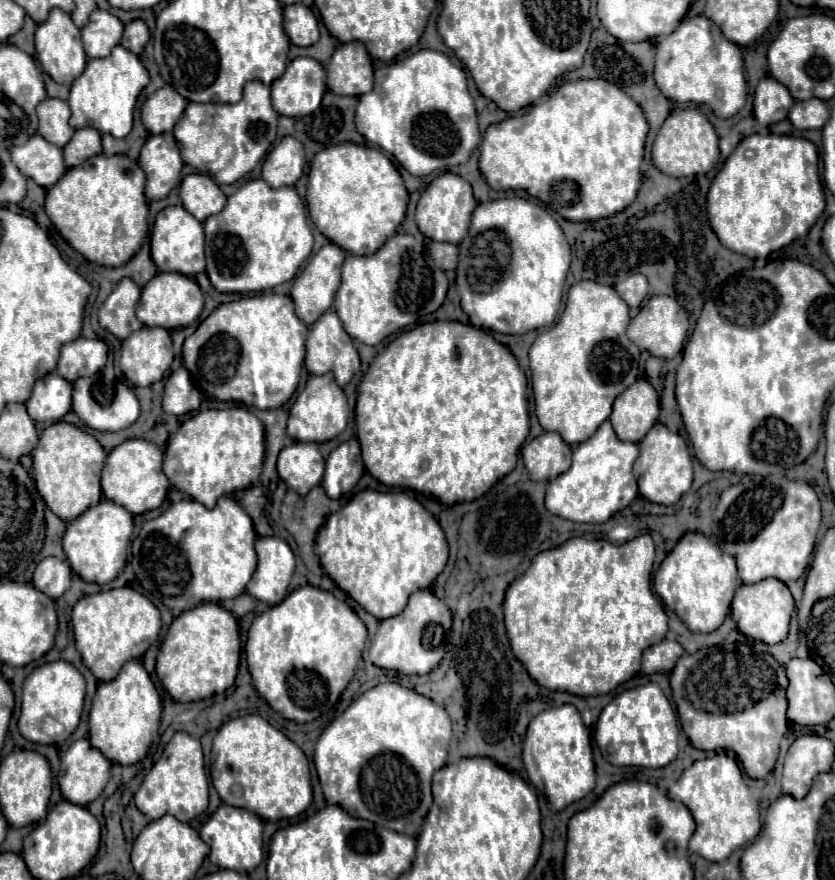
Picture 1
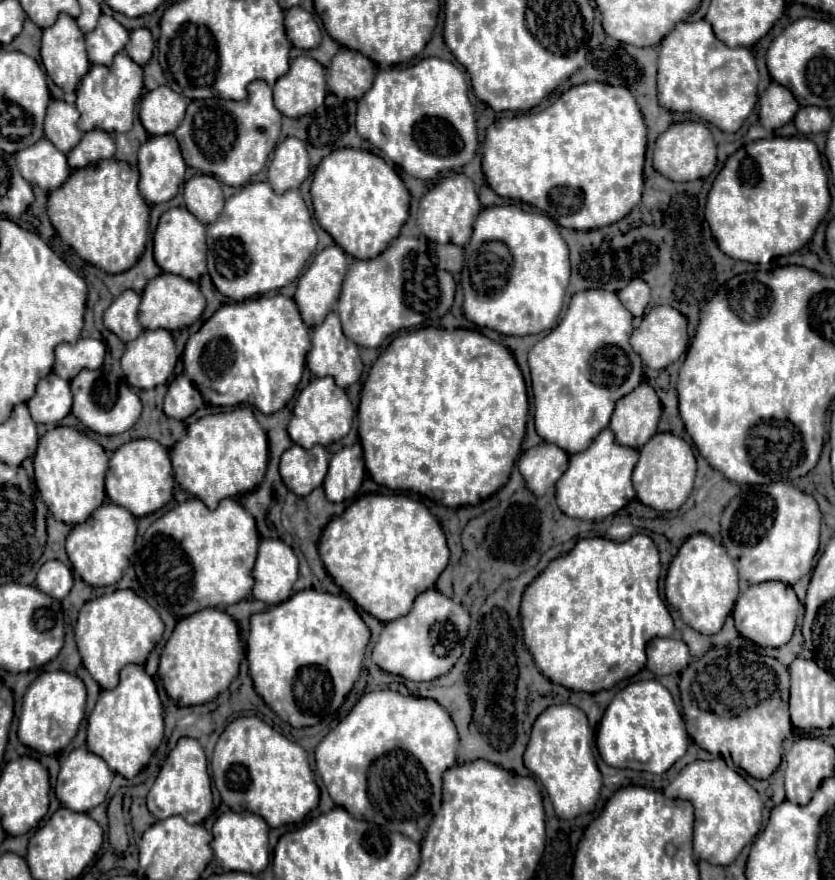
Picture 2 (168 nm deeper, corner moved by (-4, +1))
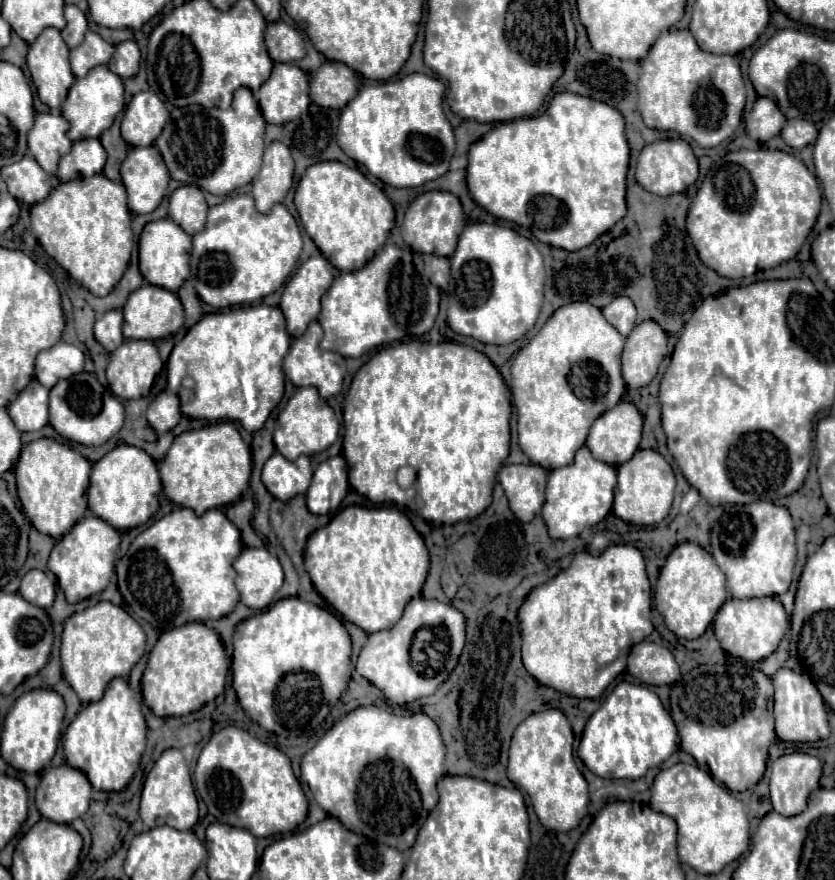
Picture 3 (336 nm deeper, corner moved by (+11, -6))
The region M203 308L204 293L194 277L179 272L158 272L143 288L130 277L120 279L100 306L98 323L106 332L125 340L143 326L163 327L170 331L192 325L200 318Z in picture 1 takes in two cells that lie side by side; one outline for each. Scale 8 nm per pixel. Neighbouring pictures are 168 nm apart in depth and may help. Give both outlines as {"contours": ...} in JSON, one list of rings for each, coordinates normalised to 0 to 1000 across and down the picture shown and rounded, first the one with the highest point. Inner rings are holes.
{"contours":[[[[189,309],[169,327],[168,340],[163,347],[163,360],[172,370],[195,372],[204,376],[237,365],[243,350],[244,333],[232,315],[214,309]]],[[[156,315],[144,317],[117,352],[120,372],[143,386],[153,385],[166,376],[172,370],[163,360],[169,327]]]]}

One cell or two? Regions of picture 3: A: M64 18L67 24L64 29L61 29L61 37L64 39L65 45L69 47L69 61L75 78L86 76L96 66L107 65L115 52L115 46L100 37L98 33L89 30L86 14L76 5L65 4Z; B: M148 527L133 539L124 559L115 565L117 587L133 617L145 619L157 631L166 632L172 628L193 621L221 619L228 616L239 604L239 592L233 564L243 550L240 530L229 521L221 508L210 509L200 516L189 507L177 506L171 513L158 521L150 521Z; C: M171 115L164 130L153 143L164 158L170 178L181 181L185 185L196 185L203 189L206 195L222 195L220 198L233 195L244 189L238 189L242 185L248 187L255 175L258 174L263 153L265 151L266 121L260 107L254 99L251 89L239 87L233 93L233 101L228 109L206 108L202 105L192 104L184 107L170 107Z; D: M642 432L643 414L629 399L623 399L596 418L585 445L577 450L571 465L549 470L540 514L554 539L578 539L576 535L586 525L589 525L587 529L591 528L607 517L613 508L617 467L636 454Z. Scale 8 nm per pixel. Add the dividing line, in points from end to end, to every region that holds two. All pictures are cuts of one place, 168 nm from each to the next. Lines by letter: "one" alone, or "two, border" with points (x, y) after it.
A: two, border (88, 29), (80, 43), (69, 49)
B: one
C: one
D: two, border (585, 443), (588, 450), (594, 456), (616, 467)

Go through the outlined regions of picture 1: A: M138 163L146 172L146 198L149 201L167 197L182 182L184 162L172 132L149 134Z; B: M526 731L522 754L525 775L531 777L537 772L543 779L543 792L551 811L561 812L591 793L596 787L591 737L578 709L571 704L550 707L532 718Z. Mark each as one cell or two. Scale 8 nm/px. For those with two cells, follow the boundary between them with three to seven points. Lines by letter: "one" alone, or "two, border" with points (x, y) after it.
A: one
B: one

